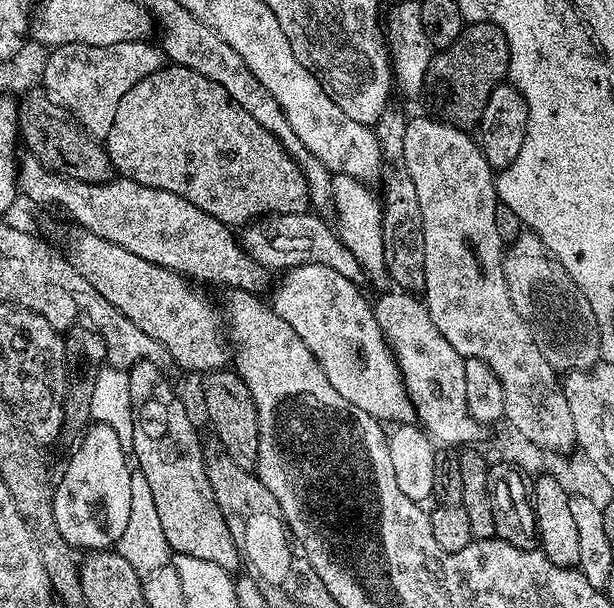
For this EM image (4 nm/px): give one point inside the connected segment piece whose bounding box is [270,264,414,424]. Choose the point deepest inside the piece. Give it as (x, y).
(325, 309)

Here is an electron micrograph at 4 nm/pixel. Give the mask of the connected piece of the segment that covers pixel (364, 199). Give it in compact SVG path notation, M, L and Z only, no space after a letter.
M335 174L332 178L331 207L336 208L334 226L340 240L358 258L361 269L366 273L376 290L389 287L388 267L386 266L386 246L382 238L382 202L372 193L373 189L350 174Z

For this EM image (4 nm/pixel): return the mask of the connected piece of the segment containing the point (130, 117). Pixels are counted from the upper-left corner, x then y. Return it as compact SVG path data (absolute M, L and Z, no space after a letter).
M165 66L154 74L142 78L142 82L138 82L138 86L130 86L130 90L126 90L126 94L122 94L122 102L118 102L118 106L114 110L114 123L110 125L110 134L106 137L106 147L108 156L112 159L113 169L123 179L133 180L142 186L150 186L158 190L170 190L170 194L178 194L182 198L186 198L186 202L194 202L194 206L198 206L198 210L206 210L206 214L218 218L229 226L243 226L262 216L294 214L295 212L309 211L310 208L308 183L304 177L304 171L301 170L296 159L281 146L279 138L270 134L270 130L266 130L266 126L260 126L253 116L246 114L246 110L242 110L242 106L238 102L234 102L222 86L218 86L218 82L210 82L210 78L189 68Z

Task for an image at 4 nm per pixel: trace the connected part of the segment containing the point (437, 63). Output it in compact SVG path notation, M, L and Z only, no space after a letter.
M469 23L462 30L462 34L448 48L441 48L433 55L429 63L427 76L427 87L432 88L432 100L436 103L436 108L441 117L455 128L472 130L477 127L486 110L486 102L490 102L490 94L508 74L508 43L506 34L498 30L498 26L493 24L473 24Z

